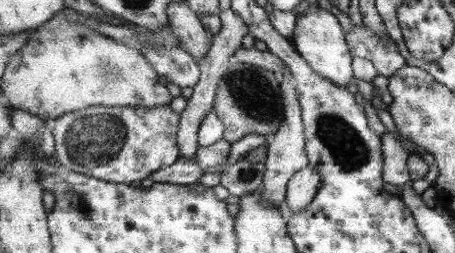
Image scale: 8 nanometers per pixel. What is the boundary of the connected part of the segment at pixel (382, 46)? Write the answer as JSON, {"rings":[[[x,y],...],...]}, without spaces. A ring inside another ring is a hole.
{"rings":[[[355,26],[346,32],[346,40],[353,56],[371,62],[379,75],[392,76],[406,65],[406,58],[398,50],[398,44],[386,35],[374,35],[369,27]]]}

